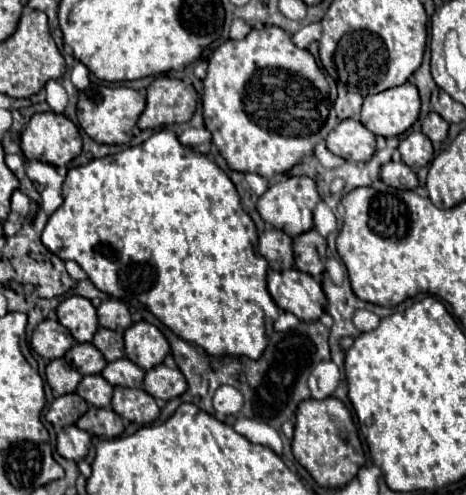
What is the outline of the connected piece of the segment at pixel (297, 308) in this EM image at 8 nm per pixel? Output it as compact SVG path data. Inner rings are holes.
M298 268L284 272L268 270L268 292L278 308L292 312L304 322L314 322L324 314L326 298L322 286Z

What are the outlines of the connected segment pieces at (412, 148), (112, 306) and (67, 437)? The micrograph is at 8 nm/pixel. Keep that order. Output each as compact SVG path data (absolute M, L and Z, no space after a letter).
M412 132L412 134L404 136L404 138L400 140L398 150L400 150L400 154L402 154L402 160L404 160L408 166L414 166L414 168L428 166L430 160L434 158L432 142L430 142L430 138L426 138L422 132Z
M110 298L110 300L104 300L98 308L98 320L100 320L100 326L108 328L108 330L114 330L114 332L124 332L132 320L130 320L130 312L126 308L124 302L116 300L116 298Z
M68 426L62 432L58 432L58 442L56 442L56 450L60 456L68 458L68 460L82 460L88 454L90 448L90 434L76 428L76 426Z

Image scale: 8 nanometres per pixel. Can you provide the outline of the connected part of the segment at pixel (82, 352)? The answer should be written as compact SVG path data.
M74 344L66 352L66 362L70 362L80 374L100 374L106 368L106 360L102 352L94 344Z

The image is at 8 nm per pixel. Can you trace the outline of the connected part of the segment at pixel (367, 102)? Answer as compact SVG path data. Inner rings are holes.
M410 82L364 98L360 122L376 136L404 134L420 114L418 88Z

